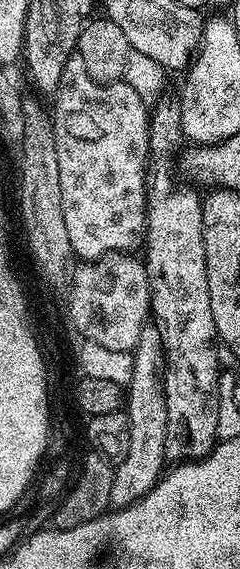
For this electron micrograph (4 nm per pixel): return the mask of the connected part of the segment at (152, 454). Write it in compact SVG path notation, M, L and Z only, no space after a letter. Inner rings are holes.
M147 327L139 335L137 348L133 350L133 370L127 386L127 400L123 411L129 416L129 446L127 455L116 462L111 479L110 506L124 509L126 505L135 505L140 497L147 495L151 487L161 478L167 465L165 455L165 436L167 435L167 399L165 398L165 347L161 344L161 331L157 327Z

